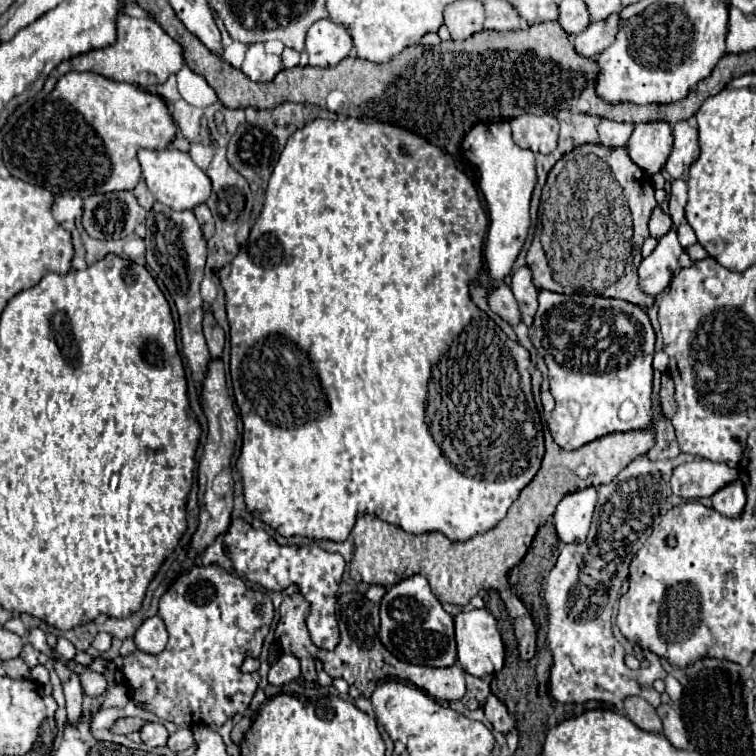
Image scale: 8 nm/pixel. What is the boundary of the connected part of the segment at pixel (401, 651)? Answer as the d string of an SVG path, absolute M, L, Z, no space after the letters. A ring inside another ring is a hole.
M422 575L408 577L388 589L380 601L380 621L382 643L400 661L428 667L450 667L456 663L454 619L430 593L430 585Z

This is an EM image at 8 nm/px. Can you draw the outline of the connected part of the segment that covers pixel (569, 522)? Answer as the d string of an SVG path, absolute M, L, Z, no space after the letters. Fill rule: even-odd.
M588 487L566 495L554 513L554 527L560 541L582 543L588 535L590 521L596 507L596 489Z

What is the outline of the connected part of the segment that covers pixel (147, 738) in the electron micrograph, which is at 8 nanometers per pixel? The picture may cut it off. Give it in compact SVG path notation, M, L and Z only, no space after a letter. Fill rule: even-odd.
M144 723L140 729L140 737L148 747L160 747L168 741L168 731L162 723Z

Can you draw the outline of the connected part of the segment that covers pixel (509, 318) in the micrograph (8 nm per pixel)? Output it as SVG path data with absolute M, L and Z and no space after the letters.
M500 285L496 287L490 295L488 295L488 305L494 313L498 313L508 325L518 325L522 323L522 317L520 317L520 311L518 311L518 305L516 305L516 299L510 291L508 285Z

